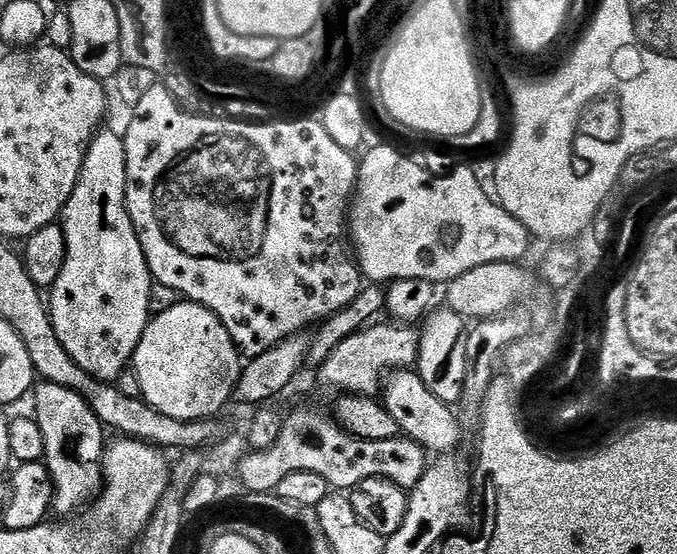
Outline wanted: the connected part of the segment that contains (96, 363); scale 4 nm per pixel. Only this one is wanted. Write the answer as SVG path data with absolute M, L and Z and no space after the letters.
M97 131L88 143L74 194L70 194L64 207L62 227L66 238L66 262L62 266L62 274L58 274L58 282L54 282L50 289L46 303L52 313L54 334L58 334L58 342L66 346L66 354L70 354L70 358L74 358L74 362L78 362L78 366L96 380L115 382L124 368L131 365L138 342L142 342L142 334L150 319L148 299L154 281L128 213L123 135L119 131L104 131Z

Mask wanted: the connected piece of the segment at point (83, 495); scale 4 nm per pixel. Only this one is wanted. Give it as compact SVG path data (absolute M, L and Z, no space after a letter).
M40 382L33 387L30 401L36 407L34 418L42 430L46 450L42 463L54 478L56 497L52 503L57 517L68 518L79 513L100 495L104 487L104 450L106 429L90 406L74 390L54 382Z

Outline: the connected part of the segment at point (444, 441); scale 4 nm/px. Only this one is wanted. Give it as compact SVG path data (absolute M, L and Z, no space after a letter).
M396 370L392 377L382 384L382 403L394 422L398 422L401 433L416 444L421 444L429 454L456 452L460 444L460 424L456 421L453 409L442 398L434 398L430 390L426 390L426 382L422 382L419 372L415 370Z

